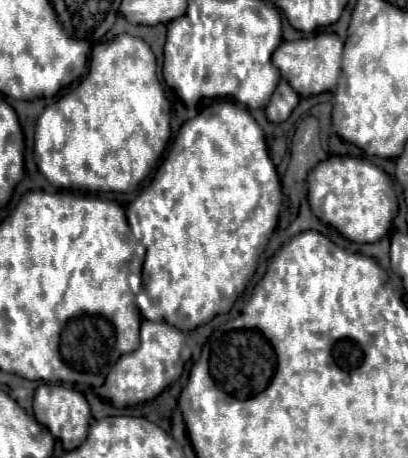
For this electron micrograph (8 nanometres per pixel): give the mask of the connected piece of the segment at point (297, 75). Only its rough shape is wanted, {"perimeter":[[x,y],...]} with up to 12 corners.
{"perimeter":[[335,33],[283,41],[273,65],[299,97],[331,91],[341,73]]}

